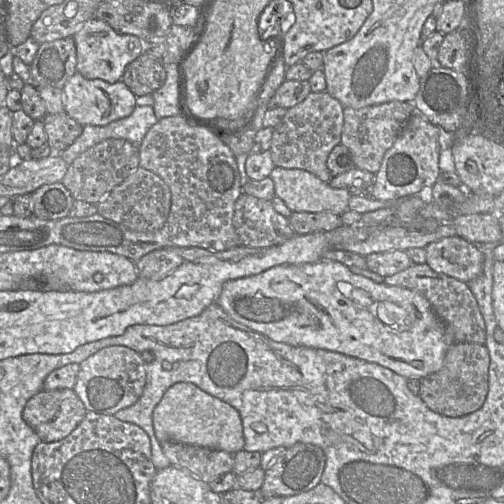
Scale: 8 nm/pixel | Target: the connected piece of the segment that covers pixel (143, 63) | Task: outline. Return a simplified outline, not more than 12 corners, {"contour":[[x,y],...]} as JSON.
{"contour":[[146,53],[127,65],[122,81],[136,96],[166,81],[162,60]]}

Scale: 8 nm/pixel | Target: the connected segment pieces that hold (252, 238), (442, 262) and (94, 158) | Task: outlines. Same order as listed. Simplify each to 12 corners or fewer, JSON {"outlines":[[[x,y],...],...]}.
{"outlines":[[[242,193],[240,245],[268,248],[295,235],[270,200]],[[457,235],[429,243],[426,264],[468,283],[483,253]],[[106,139],[81,153],[61,183],[97,204],[140,167],[137,146]]]}

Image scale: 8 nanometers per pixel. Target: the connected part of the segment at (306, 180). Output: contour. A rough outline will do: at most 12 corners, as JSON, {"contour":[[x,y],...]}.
{"contour":[[275,166],[275,195],[292,212],[348,210],[349,191]]}

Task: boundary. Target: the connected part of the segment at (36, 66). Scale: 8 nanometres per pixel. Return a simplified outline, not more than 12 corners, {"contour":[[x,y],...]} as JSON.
{"contour":[[74,37],[40,44],[27,84],[63,89],[77,70]]}

